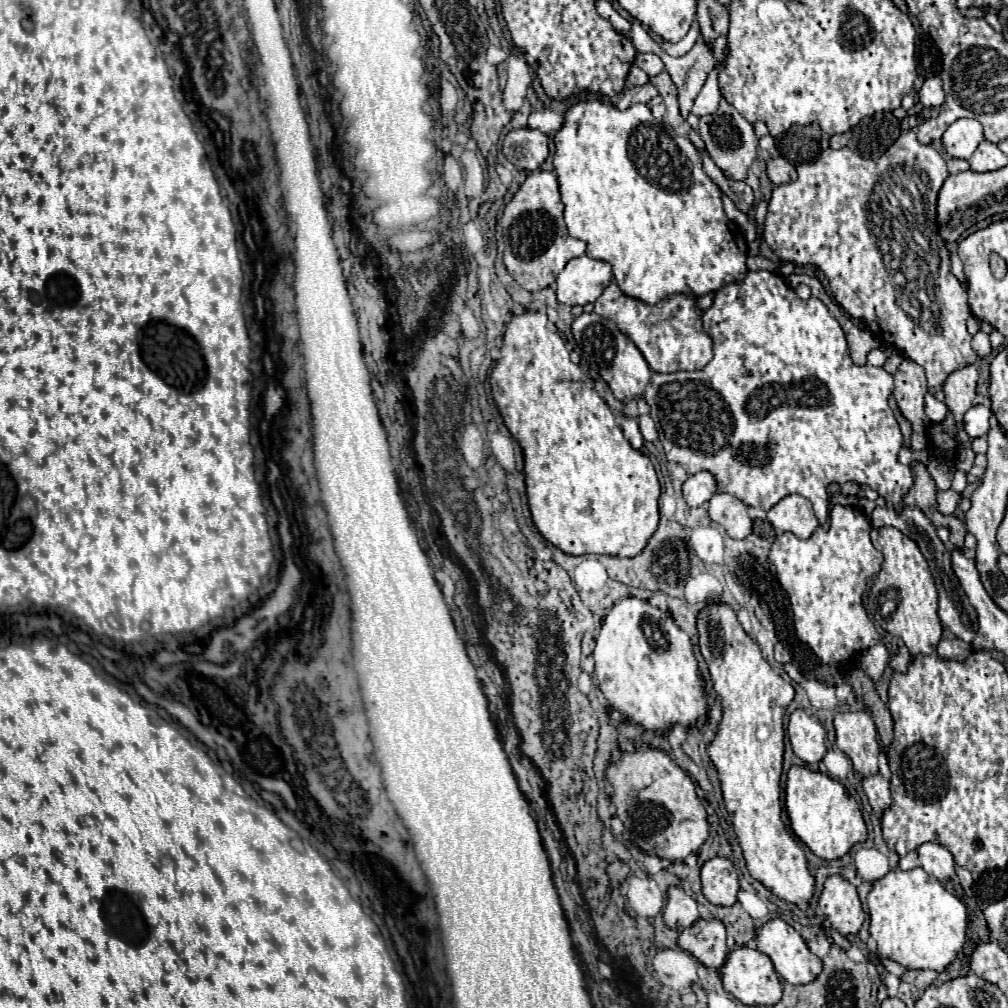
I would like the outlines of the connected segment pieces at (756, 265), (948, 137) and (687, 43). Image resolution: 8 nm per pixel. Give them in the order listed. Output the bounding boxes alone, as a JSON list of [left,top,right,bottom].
[[748,256,778,272],[942,120,984,160],[660,22,700,56]]

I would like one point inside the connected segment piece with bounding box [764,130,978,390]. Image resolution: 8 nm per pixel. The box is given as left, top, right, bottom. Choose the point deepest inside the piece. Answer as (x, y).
(879, 216)

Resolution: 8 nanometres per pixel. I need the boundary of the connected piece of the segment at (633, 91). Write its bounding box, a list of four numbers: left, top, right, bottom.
[616,82,658,110]

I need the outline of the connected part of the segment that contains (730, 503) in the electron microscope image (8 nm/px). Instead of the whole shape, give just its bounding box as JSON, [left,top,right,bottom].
[708,494,752,538]

